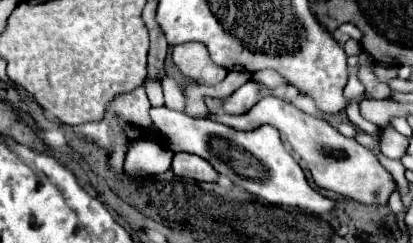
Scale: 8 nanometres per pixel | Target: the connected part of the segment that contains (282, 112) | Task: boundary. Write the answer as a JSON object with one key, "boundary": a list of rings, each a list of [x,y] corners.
{"boundary":[[[264,96],[246,114],[242,116],[224,114],[224,120],[218,120],[218,122],[228,124],[236,130],[256,130],[258,126],[264,126],[264,124],[274,126],[280,132],[282,140],[286,140],[292,146],[292,150],[300,154],[318,188],[332,190],[352,200],[360,200],[362,204],[376,204],[376,202],[386,204],[390,194],[394,192],[392,174],[380,164],[380,160],[372,150],[368,150],[366,146],[360,146],[354,138],[342,136],[326,120],[308,116],[306,112],[298,110],[294,104],[284,102],[276,96]]]}

